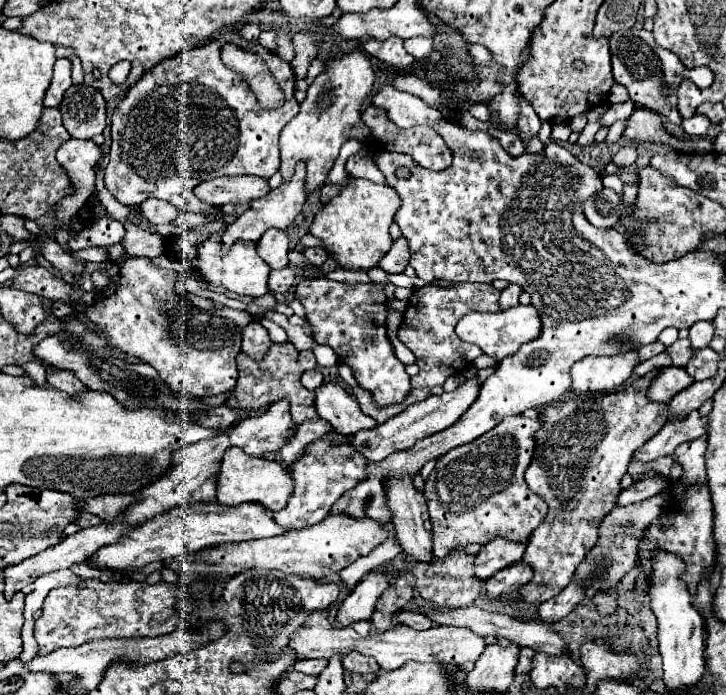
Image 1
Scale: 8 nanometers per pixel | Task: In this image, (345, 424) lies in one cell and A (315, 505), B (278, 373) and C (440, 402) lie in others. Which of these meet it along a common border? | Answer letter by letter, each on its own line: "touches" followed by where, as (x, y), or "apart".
A: touches (341, 432)
B: touches (314, 404)
C: touches (363, 429)

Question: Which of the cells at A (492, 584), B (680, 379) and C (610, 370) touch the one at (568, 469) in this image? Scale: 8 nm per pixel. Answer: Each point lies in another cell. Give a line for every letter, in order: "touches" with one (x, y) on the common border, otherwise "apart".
A: touches (530, 580)
B: touches (647, 391)
C: touches (596, 394)

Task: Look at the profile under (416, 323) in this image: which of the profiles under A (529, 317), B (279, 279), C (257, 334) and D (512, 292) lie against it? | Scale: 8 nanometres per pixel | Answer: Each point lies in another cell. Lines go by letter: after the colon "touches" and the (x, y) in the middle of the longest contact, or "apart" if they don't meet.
A: touches (461, 318)
B: apart
C: apart
D: touches (498, 300)

